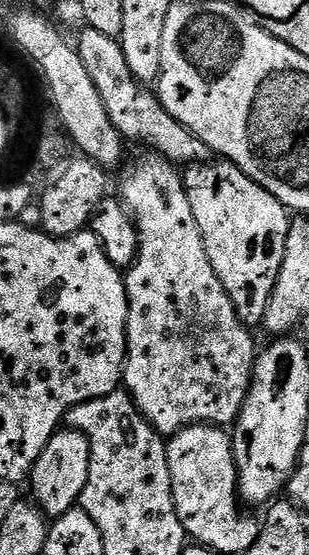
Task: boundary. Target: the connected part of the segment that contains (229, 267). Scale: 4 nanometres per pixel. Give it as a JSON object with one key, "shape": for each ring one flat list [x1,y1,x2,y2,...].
{"shape":[[215,164,190,166,183,173,183,186,189,195,189,204,193,206,197,227,201,227,205,255,209,255,209,263,213,263,213,271,217,271,217,279,221,279,221,287,225,287,244,325,259,327,265,319,271,292,277,283,281,263,285,259,285,243,289,239,292,218,289,216,288,209,272,193,265,191,265,187,261,187,253,179,249,179,249,175,245,175,236,165]]}

